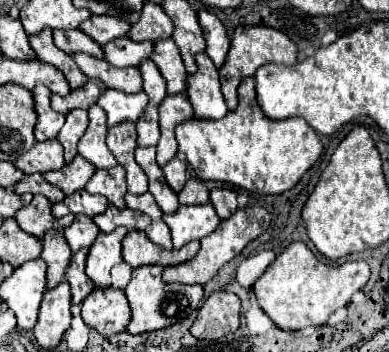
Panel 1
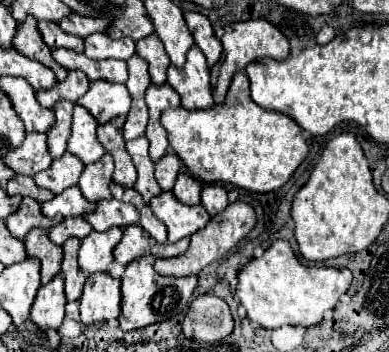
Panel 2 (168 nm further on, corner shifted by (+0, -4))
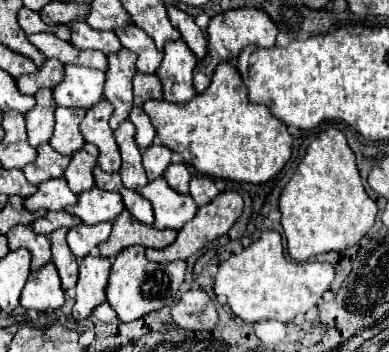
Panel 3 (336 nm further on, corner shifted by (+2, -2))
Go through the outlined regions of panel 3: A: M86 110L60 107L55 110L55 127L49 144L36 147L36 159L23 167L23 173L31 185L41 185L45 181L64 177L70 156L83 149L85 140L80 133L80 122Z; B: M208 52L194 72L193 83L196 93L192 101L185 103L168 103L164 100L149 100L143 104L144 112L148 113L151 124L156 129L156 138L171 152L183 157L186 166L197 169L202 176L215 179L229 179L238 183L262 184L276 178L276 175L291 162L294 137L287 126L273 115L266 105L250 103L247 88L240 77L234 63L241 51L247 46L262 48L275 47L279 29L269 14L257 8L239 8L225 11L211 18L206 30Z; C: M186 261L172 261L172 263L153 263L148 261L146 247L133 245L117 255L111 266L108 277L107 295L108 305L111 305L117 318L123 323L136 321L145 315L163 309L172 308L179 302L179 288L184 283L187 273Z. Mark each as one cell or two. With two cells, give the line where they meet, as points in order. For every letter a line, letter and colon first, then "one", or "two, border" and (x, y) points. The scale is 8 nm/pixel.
A: two, border (47, 144), (58, 151), (69, 156)
B: two, border (233, 62), (220, 62), (214, 68), (210, 84), (198, 94)
C: one

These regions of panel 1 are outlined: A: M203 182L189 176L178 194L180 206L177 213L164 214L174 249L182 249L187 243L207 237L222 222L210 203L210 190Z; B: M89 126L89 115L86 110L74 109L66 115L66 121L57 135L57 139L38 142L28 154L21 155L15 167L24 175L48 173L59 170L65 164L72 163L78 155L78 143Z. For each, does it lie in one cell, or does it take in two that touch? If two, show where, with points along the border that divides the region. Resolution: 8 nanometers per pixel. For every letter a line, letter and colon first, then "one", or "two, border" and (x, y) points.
A: two, border (209, 202), (196, 205), (180, 205)
B: two, border (57, 138), (57, 141), (63, 148), (63, 156), (66, 163)

